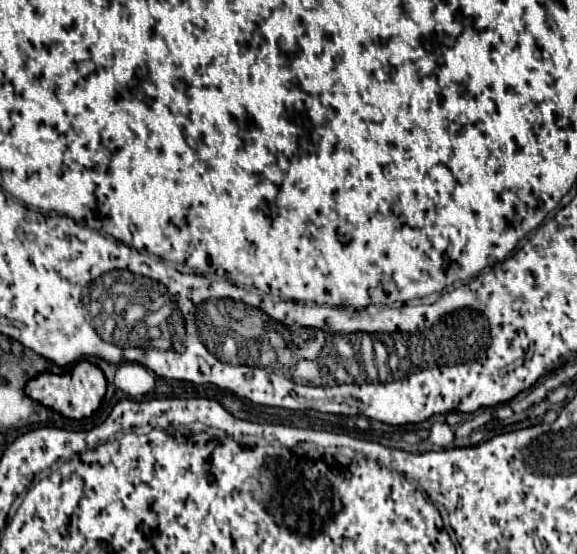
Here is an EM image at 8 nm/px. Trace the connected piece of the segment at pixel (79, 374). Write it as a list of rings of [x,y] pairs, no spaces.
[[[79,361],[73,367],[73,373],[67,373],[67,375],[41,373],[39,377],[35,377],[27,383],[25,393],[33,401],[37,401],[37,403],[41,403],[41,405],[45,405],[69,419],[85,419],[85,417],[93,415],[93,411],[99,409],[99,405],[105,397],[105,389],[107,389],[107,381],[105,381],[103,371],[95,365],[91,365],[89,361]]]

